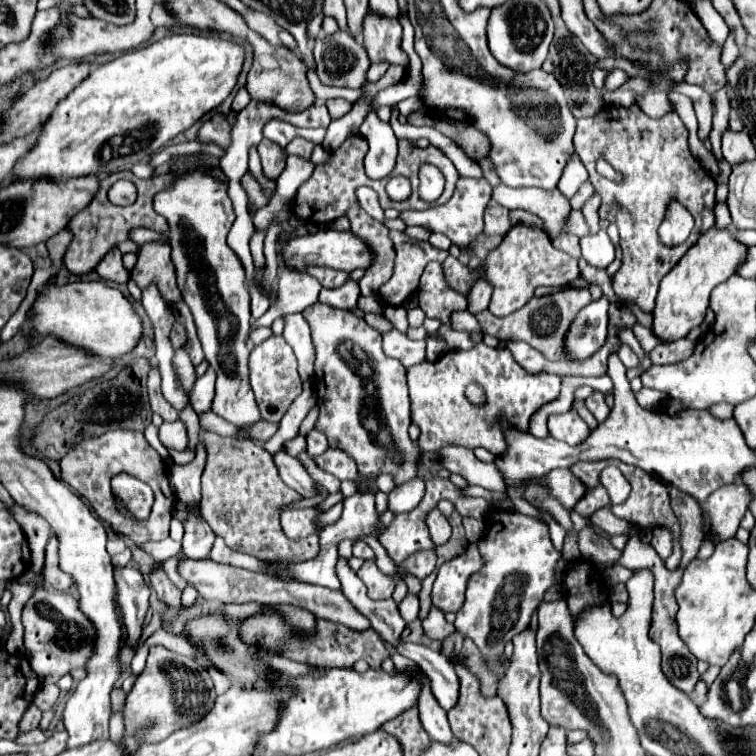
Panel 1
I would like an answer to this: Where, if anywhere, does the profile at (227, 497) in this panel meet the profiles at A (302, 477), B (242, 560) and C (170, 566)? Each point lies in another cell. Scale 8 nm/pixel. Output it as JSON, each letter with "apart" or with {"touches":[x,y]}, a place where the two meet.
{"A":{"touches":[283,480]},"B":{"touches":[240,551]},"C":"apart"}

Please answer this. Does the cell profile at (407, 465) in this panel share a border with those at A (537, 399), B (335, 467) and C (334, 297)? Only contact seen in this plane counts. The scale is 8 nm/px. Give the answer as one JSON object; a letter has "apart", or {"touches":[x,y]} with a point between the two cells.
{"A":{"touches":[409,395]},"B":{"touches":[351,456]},"C":{"touches":[334,306]}}

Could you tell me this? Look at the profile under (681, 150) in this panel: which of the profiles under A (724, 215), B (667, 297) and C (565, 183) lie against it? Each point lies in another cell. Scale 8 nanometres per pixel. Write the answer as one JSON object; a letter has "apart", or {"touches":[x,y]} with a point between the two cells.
{"A":{"touches":[714,213]},"B":{"touches":[675,265]},"C":{"touches":[583,164]}}

